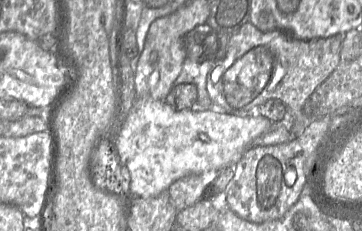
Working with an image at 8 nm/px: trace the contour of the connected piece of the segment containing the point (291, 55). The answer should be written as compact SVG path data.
M251 22L244 24L230 37L226 55L214 62L207 73L206 89L213 108L207 111L225 112L241 117L261 116L259 107L267 100L276 98L284 102L288 118L296 119L297 114L305 114L306 103L316 88L337 68L344 35L335 35L309 41L299 40L280 29L262 32Z

